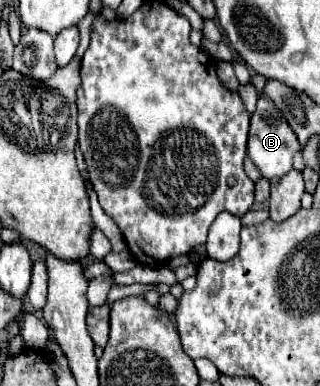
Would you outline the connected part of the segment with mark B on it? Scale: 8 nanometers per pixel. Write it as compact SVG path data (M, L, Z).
M258 97L256 111L252 113L252 123L250 123L250 137L248 137L248 157L254 161L258 171L262 173L264 179L274 181L284 177L292 169L292 157L300 151L298 137L282 117L282 113L270 103L266 97Z

